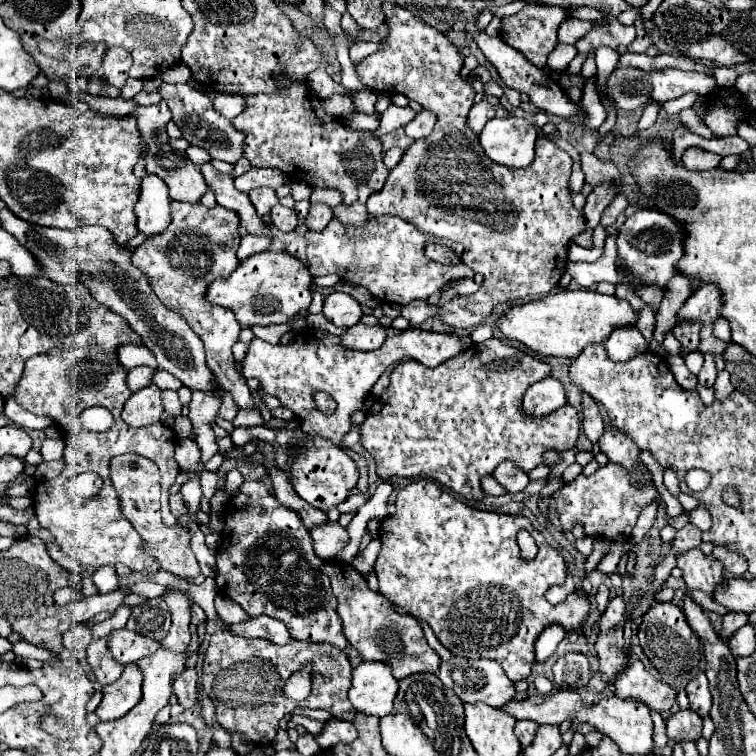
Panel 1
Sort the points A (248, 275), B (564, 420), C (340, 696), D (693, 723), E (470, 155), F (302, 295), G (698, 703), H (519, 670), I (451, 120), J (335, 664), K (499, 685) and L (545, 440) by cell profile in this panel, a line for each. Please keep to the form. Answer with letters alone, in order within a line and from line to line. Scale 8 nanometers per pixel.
A F
B L
C J
D
E I
G
H
K

